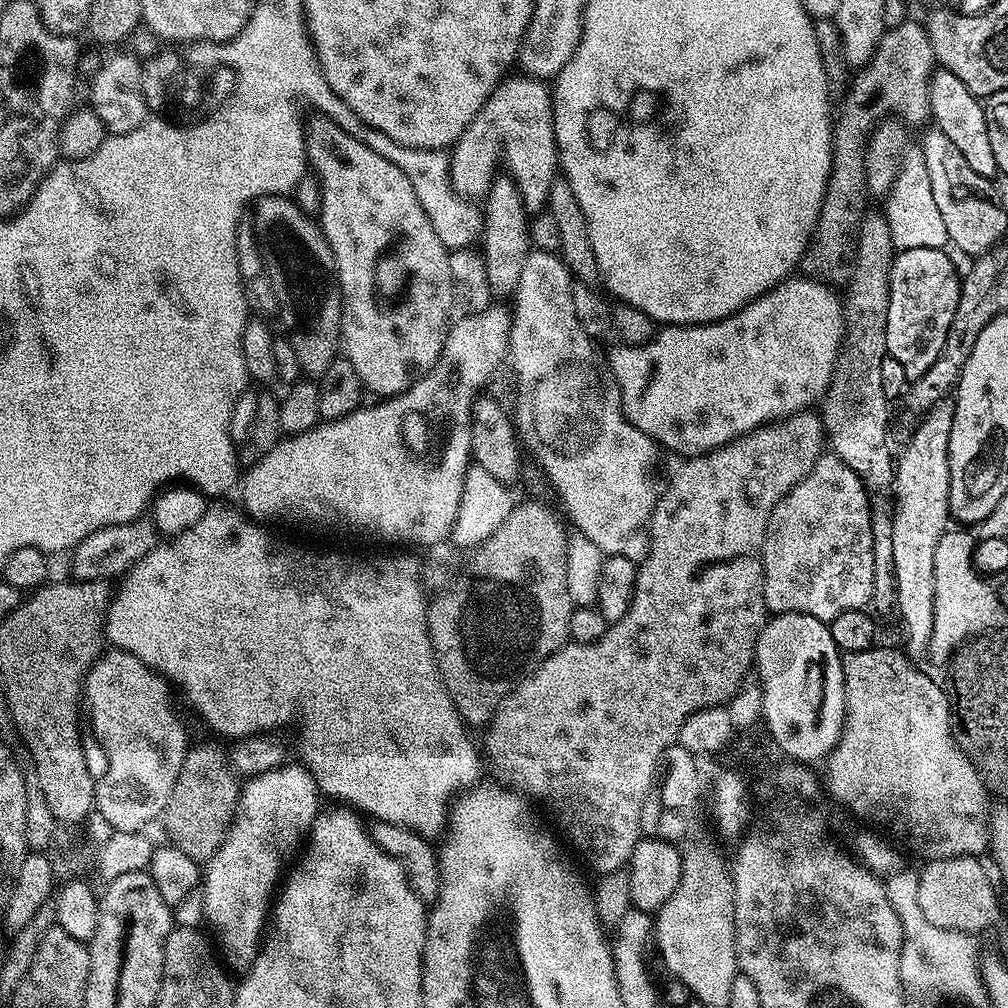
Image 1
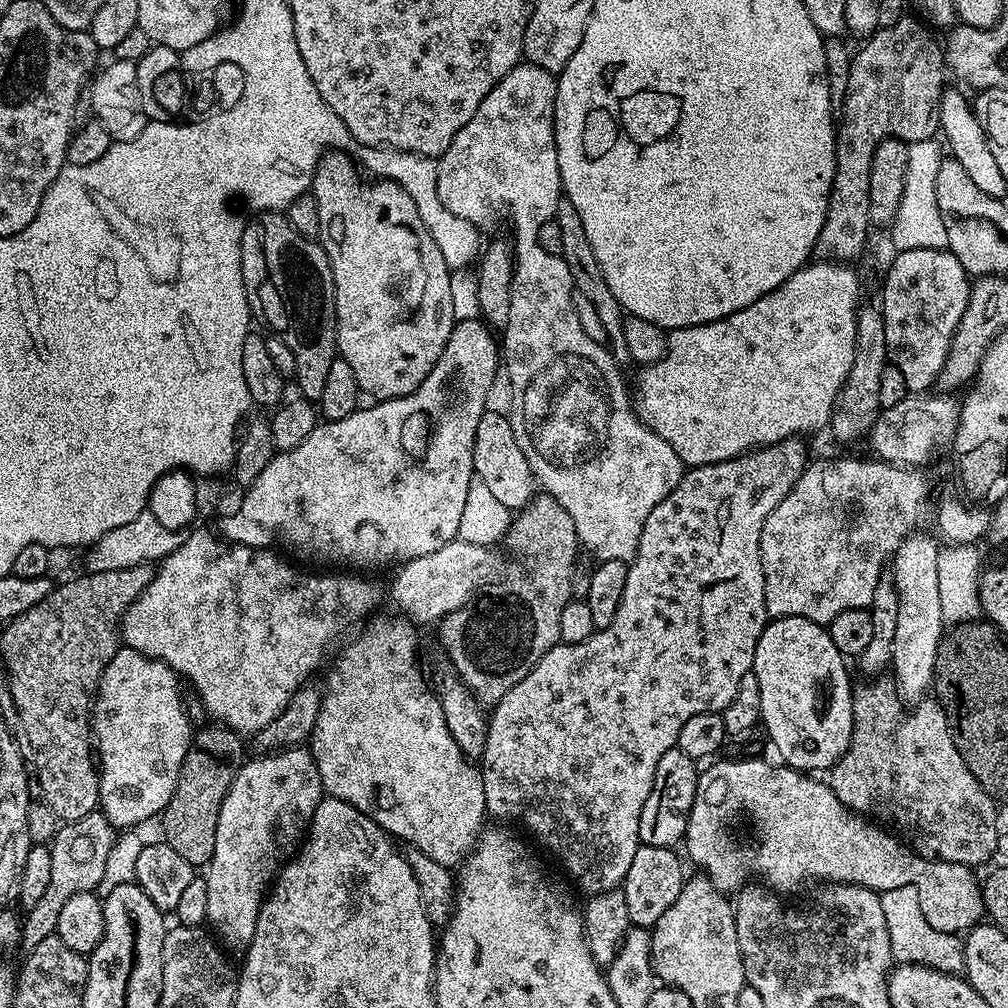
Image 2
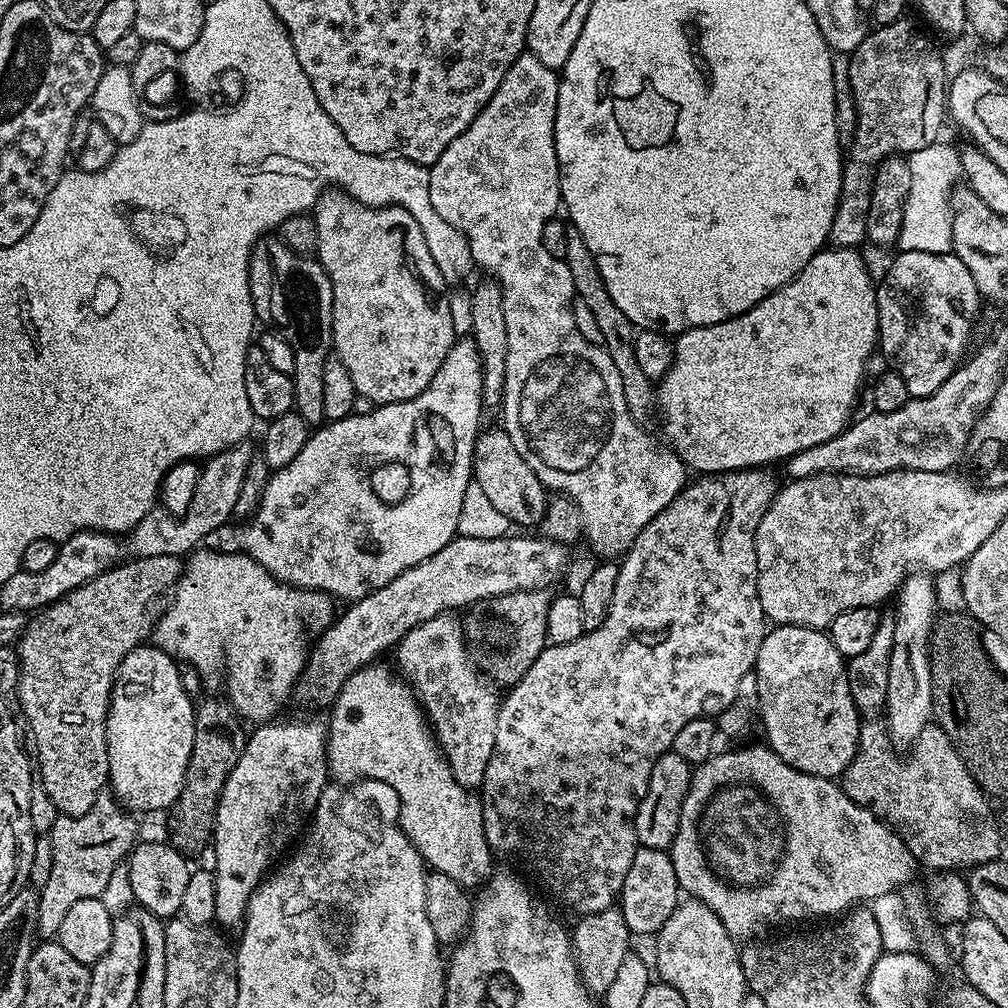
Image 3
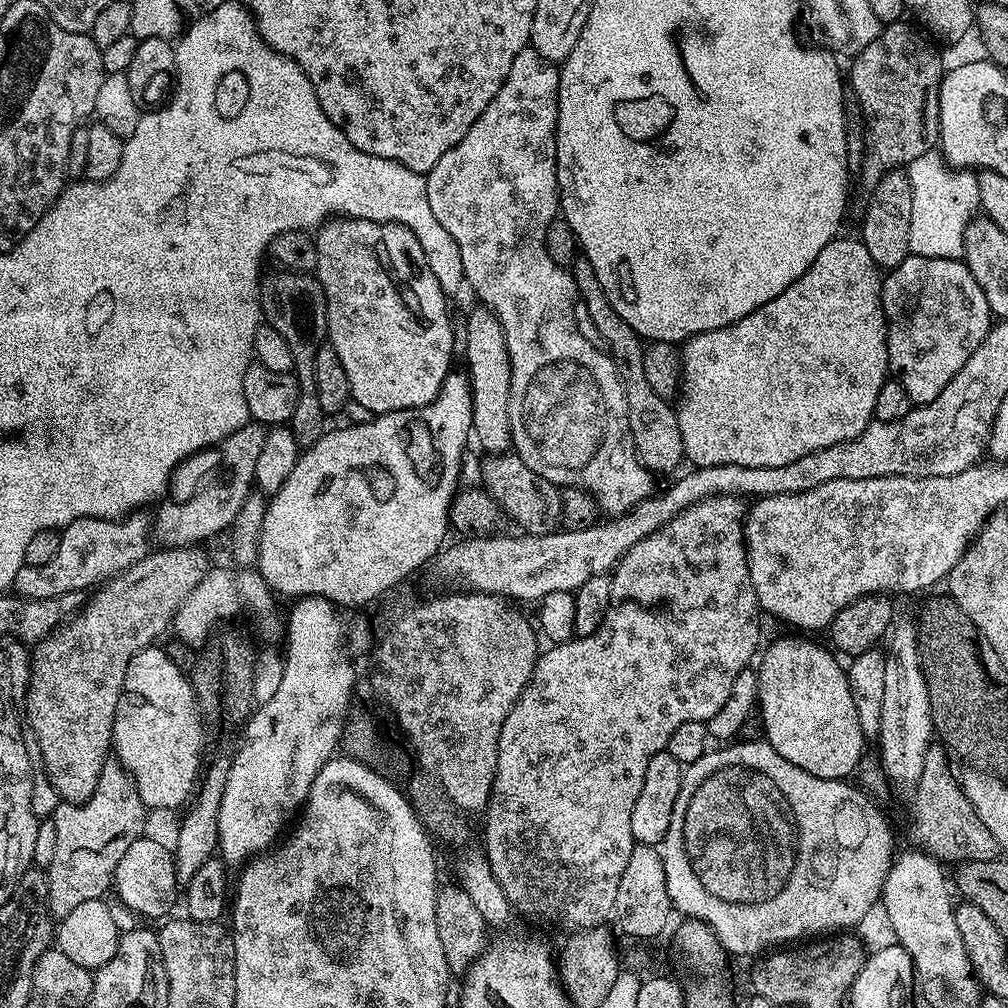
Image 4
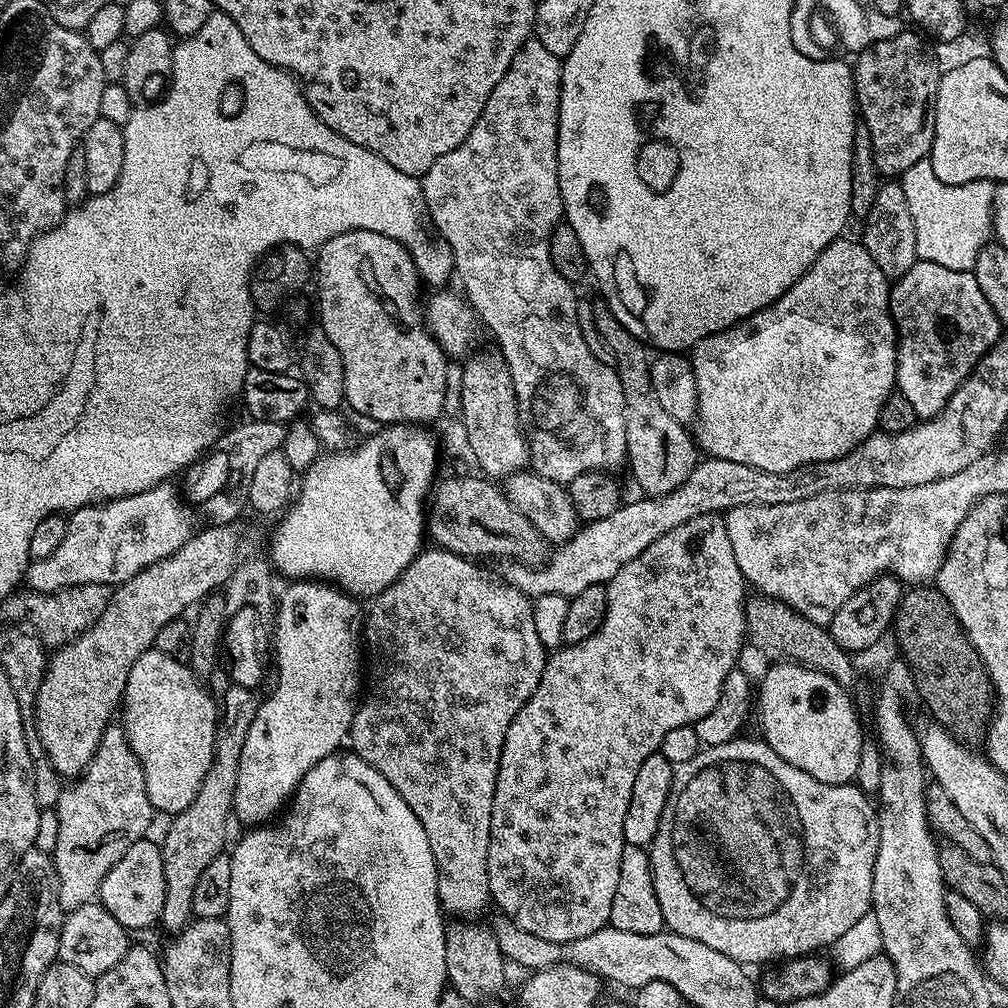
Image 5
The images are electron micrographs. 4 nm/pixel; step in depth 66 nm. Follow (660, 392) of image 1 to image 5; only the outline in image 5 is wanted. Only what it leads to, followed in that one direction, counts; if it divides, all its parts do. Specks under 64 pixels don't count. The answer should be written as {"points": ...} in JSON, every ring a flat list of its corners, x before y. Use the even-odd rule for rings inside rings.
{"points":[[841,238,830,242,830,246,826,246,826,250,818,254,806,274,802,274,802,278,798,278,798,282,794,282,794,286,790,286,790,290,786,290,782,298,778,298,761,312,741,320,733,328,727,328,698,342,695,348,691,349,690,359,700,395,700,411,694,424,694,439,699,451,708,458,717,456,726,462,742,462,742,466,754,466,758,470,774,474,798,470,807,464,830,462,853,452,867,436,877,431,882,402,886,402,886,398,892,395,896,388,896,327,888,305,889,291,888,277,882,274,882,270,878,270,874,258,870,258,863,243,859,239]]}

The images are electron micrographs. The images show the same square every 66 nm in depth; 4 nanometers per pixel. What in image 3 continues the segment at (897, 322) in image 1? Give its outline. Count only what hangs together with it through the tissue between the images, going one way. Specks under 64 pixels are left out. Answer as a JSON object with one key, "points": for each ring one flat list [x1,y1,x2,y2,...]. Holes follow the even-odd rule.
{"points":[[953,251,943,252,942,254,926,254,925,252,901,252,895,253,896,257,892,260,892,265,884,272,884,277,879,277,876,284,876,305,878,306,878,348,884,356,889,360,891,371,900,375,902,382,906,382,906,390,909,397,929,396,934,394,934,390,938,390,938,386,942,386,942,382,946,382,946,378,950,378,950,374,954,374,954,370,960,367,965,359,964,347,968,344,968,339,972,336,972,323,976,320,976,315,980,312,980,304,982,305,982,297,978,286,974,282,974,278,970,278,970,270,966,270,966,265,962,263,962,258,958,258]]}

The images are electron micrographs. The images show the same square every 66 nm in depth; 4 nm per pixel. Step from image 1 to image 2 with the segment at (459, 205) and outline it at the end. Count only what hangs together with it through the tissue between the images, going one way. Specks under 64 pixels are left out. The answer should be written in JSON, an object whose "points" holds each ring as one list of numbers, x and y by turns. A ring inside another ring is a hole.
{"points":[[364,146,359,149,358,160,365,169,369,168,376,178,393,180,400,184,414,198,414,206,418,206,418,214,426,226,426,230,434,238,438,250,442,250,442,258,446,258,446,266,450,270,468,268,477,263,482,252,480,244,481,229,466,218,458,218,442,206,442,198,438,198,437,161,430,156,415,156,412,152,397,152,387,146]]}

